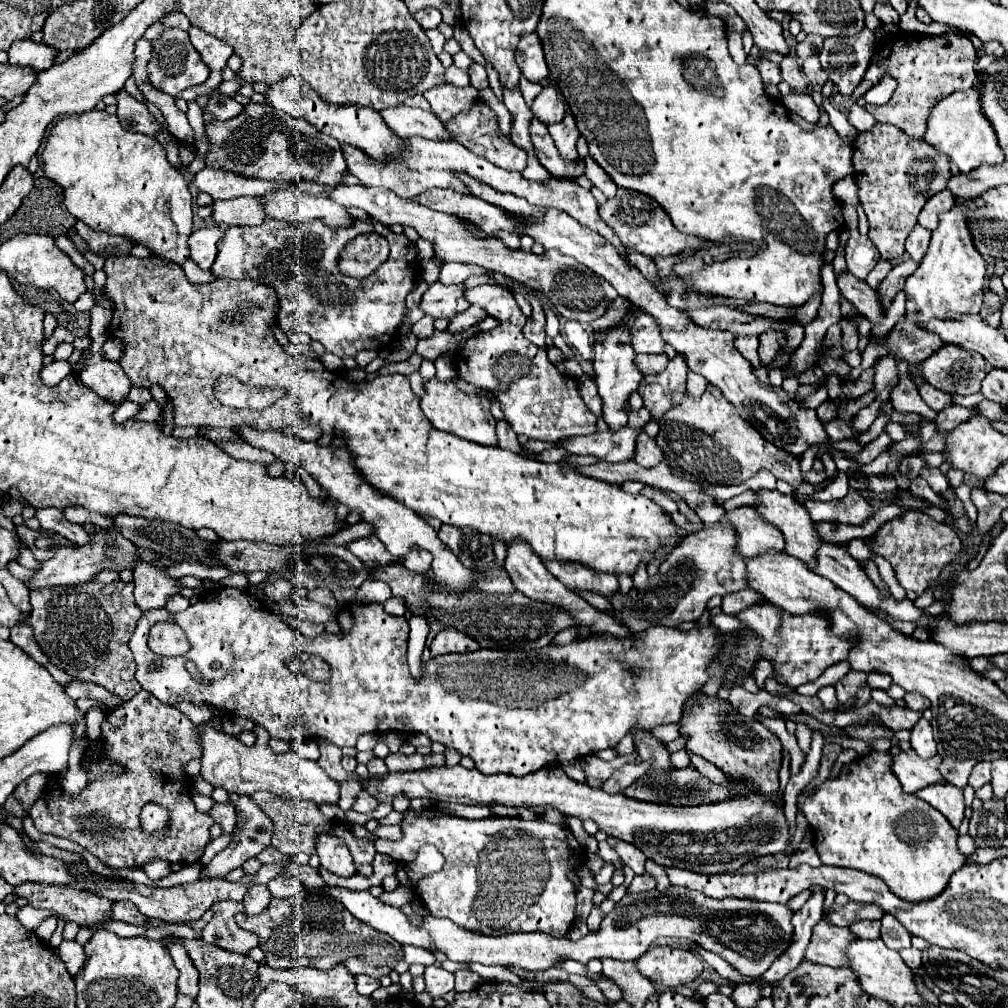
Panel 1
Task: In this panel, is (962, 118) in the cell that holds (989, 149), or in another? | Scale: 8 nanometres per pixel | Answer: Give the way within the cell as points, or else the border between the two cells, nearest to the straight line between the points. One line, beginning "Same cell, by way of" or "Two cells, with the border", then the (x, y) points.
Same cell, by way of (973, 138)

